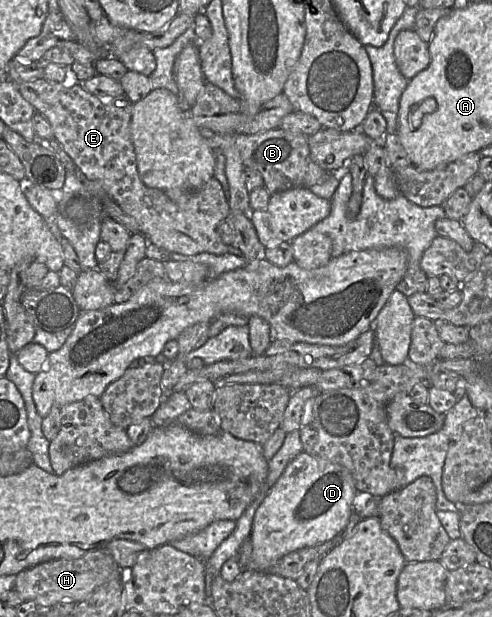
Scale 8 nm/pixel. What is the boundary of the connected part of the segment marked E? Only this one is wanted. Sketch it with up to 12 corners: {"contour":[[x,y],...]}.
{"contour":[[44,78],[16,84],[148,243],[224,255],[214,177],[184,204],[143,184],[133,103]]}

